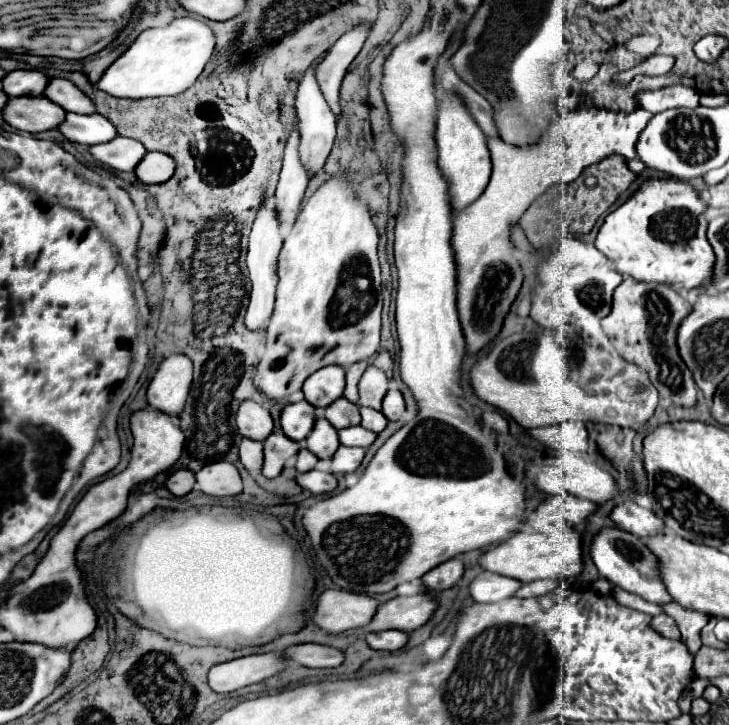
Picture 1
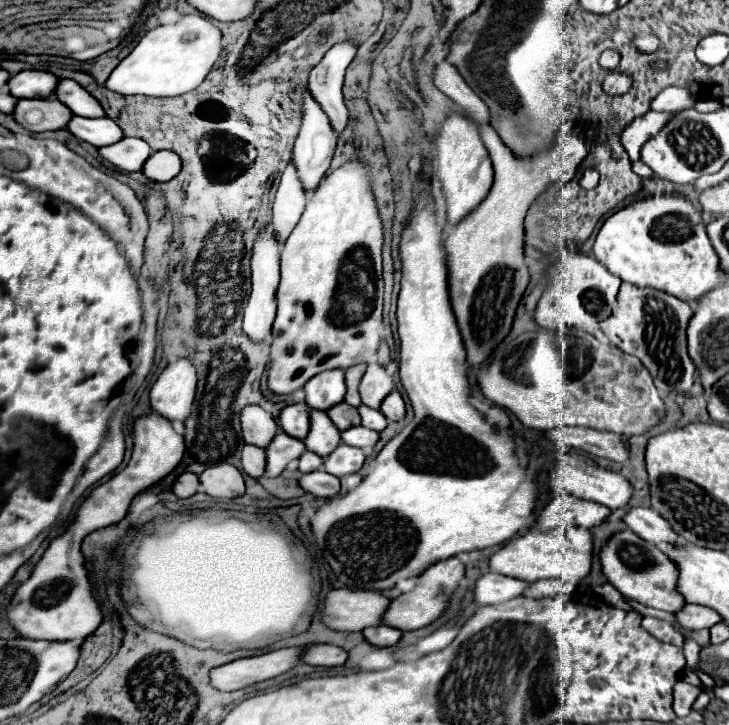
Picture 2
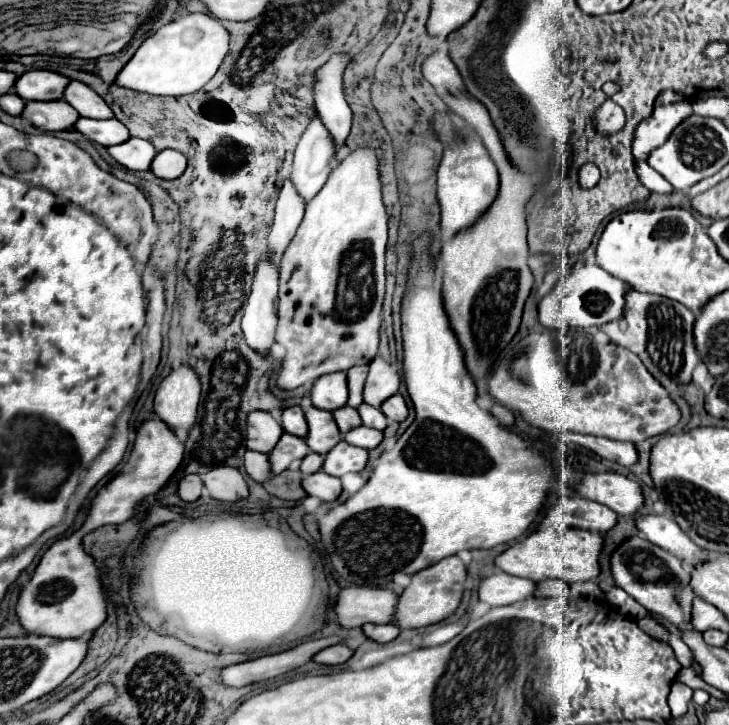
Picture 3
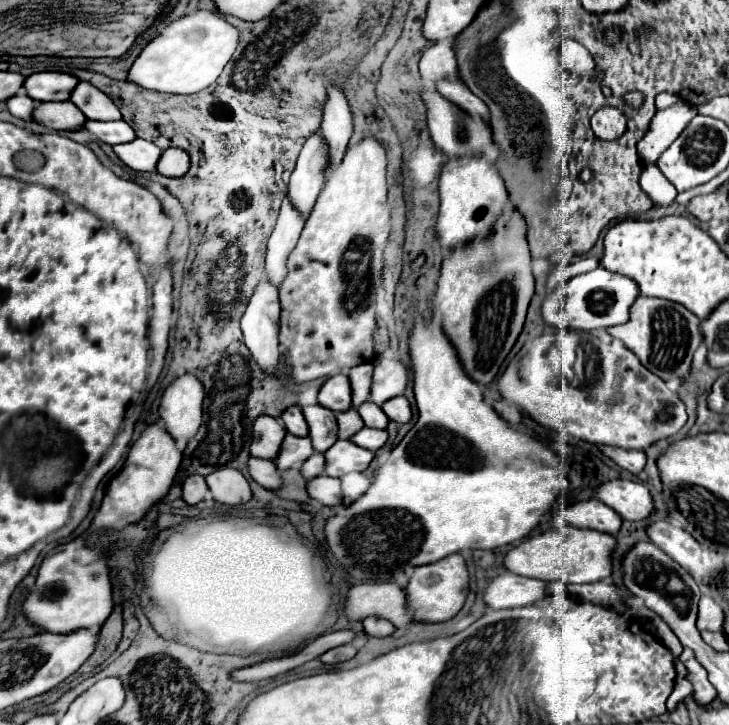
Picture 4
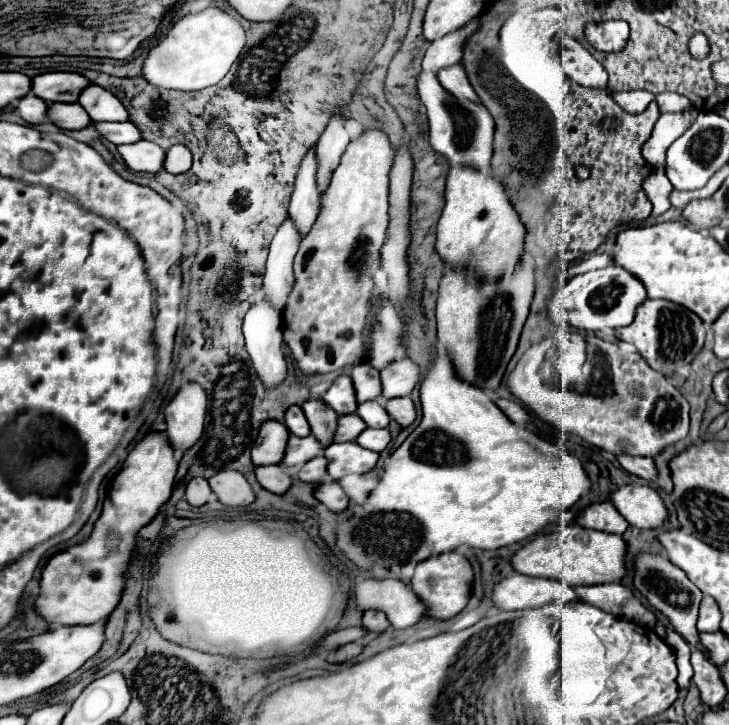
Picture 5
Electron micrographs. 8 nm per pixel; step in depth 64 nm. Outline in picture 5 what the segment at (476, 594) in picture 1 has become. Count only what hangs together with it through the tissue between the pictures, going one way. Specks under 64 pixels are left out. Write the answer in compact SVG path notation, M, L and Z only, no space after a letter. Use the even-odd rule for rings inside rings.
M510 574L502 578L492 590L492 602L498 610L526 610L550 604L554 598L570 602L574 598L572 586L560 580L532 578L524 574Z

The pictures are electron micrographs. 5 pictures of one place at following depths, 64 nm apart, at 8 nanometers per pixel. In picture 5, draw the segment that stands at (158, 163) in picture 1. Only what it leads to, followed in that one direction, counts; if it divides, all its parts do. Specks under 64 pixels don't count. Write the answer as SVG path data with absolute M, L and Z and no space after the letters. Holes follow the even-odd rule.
M172 146L164 158L164 170L170 174L184 174L192 166L192 154L186 146Z

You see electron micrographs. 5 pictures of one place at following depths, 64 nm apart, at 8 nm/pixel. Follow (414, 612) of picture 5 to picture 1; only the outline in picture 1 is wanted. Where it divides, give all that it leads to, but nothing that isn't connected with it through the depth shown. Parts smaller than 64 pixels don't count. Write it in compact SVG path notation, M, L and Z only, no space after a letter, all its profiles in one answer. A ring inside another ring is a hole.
M324 590L320 596L318 596L318 602L316 602L316 610L312 614L312 622L326 630L326 632L344 632L344 630L352 630L352 628L360 628L364 624L368 624L374 616L378 608L378 602L370 596L364 596L364 594L352 594L348 590Z

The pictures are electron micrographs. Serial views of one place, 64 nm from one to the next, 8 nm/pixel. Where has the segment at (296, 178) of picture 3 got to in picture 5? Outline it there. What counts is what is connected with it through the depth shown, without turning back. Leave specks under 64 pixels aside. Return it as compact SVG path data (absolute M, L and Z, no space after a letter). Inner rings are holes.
M310 148L304 154L304 160L300 162L300 170L296 174L294 190L290 196L288 214L296 222L302 236L312 228L312 222L318 216L320 208L320 190L316 184L316 152Z

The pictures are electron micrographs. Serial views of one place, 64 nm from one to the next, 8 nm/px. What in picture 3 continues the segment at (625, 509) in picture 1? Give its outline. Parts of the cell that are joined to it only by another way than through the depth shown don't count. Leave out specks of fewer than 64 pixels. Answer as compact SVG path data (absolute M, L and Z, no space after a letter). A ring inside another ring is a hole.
M644 514L634 518L634 526L638 532L650 540L652 544L668 550L670 554L678 556L684 564L698 564L708 558L706 550L700 550L672 520L658 516L658 514Z

